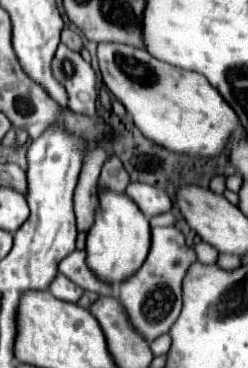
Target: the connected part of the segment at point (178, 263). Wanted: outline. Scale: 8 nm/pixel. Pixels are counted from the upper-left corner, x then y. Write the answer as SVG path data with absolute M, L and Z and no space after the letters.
M154 227L152 229L152 245L148 251L146 261L142 267L118 285L118 297L124 305L132 325L148 339L154 341L156 337L170 331L172 323L180 315L182 307L182 279L192 263L198 257L192 247L186 245L184 233L178 227Z

